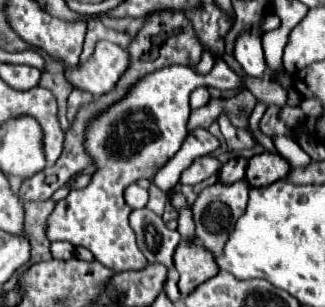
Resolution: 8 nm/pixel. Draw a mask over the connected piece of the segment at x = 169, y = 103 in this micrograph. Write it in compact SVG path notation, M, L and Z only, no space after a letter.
M216 59L214 69L206 77L196 75L190 67L162 67L138 79L120 101L108 105L88 121L84 149L94 161L96 171L88 187L74 189L66 199L56 203L46 221L48 241L68 241L74 247L86 247L96 261L114 271L136 271L146 267L148 261L140 253L128 221L132 209L124 201L124 189L138 179L154 177L180 149L188 135L188 95L200 85L236 89L242 81L222 59Z

